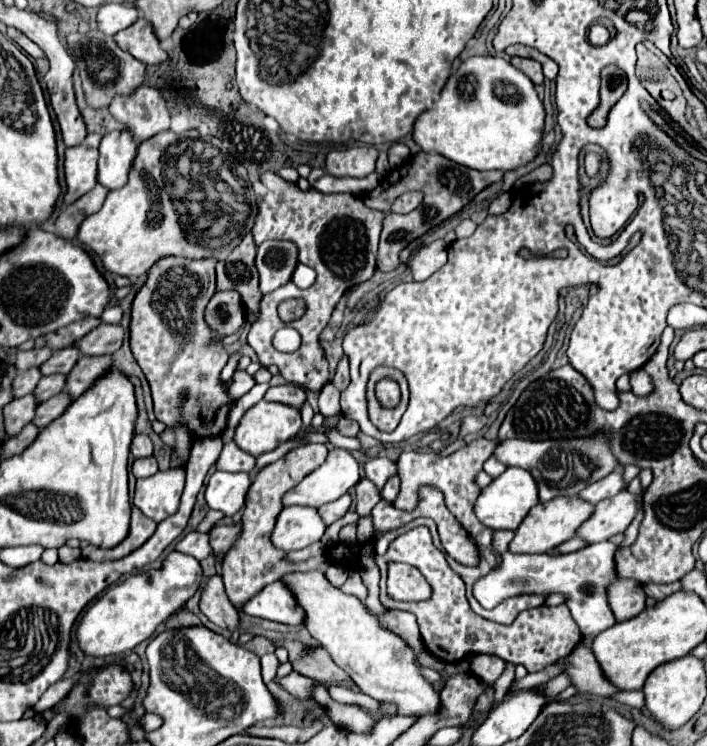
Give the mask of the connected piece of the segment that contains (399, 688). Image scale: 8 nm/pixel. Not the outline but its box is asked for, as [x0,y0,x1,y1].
[282,570,440,718]

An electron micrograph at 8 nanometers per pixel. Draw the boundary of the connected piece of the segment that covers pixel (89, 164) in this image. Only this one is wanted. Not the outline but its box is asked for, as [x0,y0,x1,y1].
[64,146,98,206]

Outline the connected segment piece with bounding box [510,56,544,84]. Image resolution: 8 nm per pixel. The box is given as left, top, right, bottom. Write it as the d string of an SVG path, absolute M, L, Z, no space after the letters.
M514 56L510 62L512 62L514 68L518 68L520 72L524 72L534 84L542 84L542 82L544 82L542 68L540 68L540 64L538 64L536 60L528 60L528 58L518 58L518 56Z

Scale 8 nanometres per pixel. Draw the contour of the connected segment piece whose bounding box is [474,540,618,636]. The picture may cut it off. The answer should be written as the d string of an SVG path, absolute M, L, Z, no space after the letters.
M598 542L588 544L586 548L572 552L572 554L510 554L504 552L502 560L496 568L492 568L486 576L476 580L474 584L474 598L486 608L494 608L506 598L520 596L520 594L562 594L566 596L566 606L570 608L572 618L580 626L584 636L598 636L606 628L616 624L614 612L608 602L608 586L614 582L616 564L614 552L616 544L612 542Z

